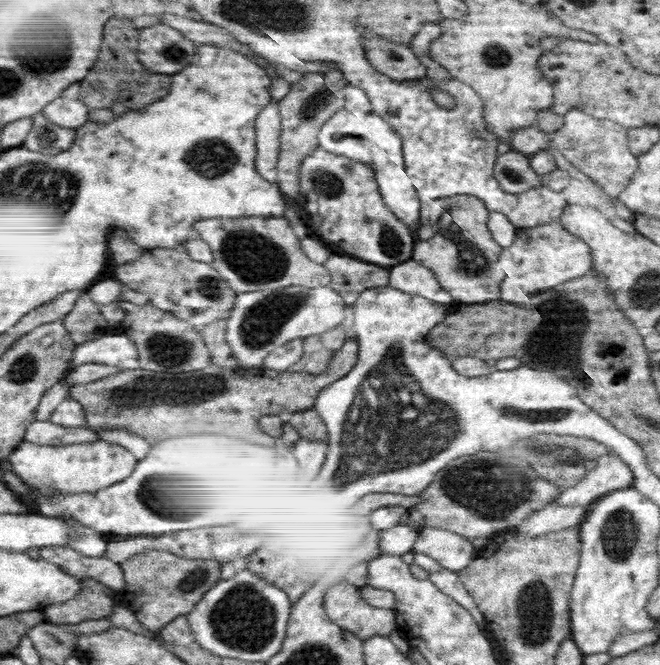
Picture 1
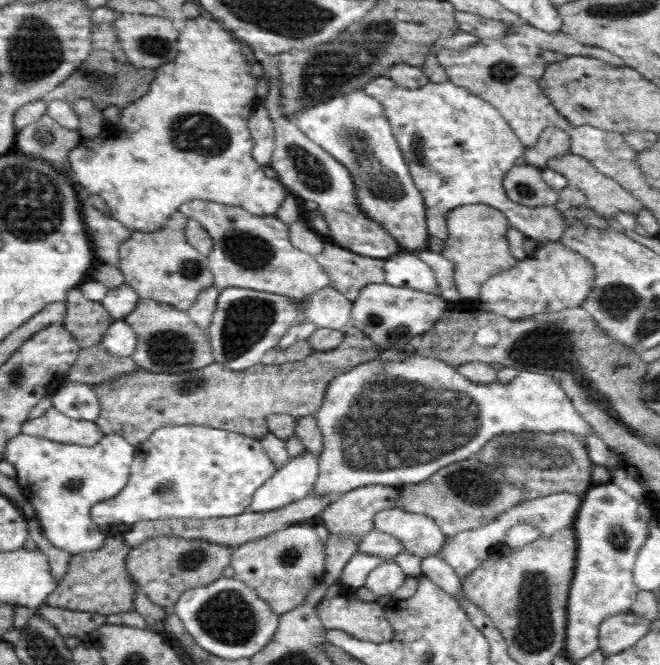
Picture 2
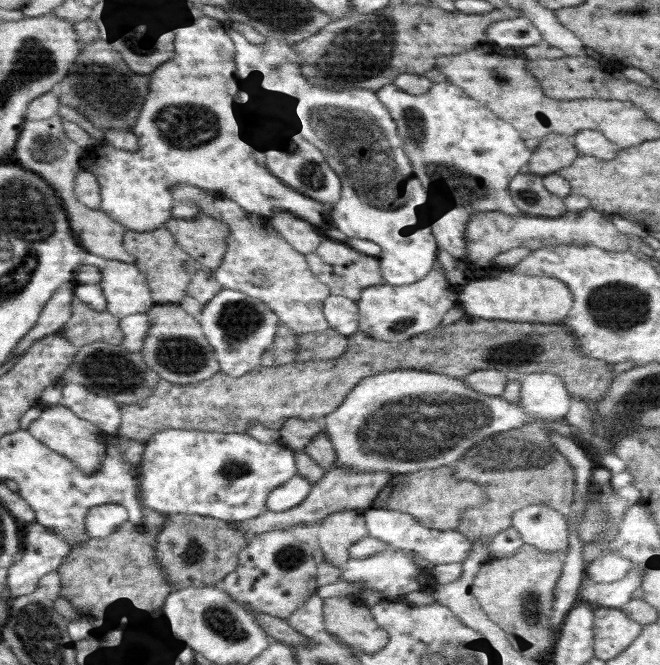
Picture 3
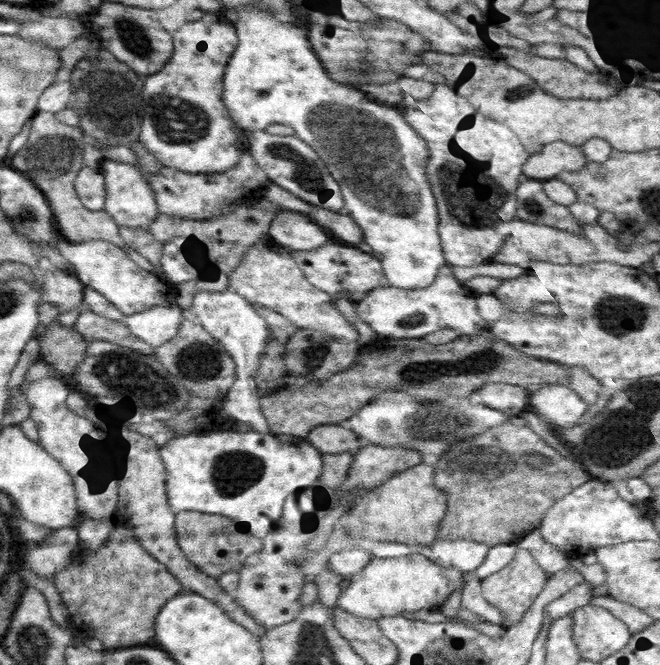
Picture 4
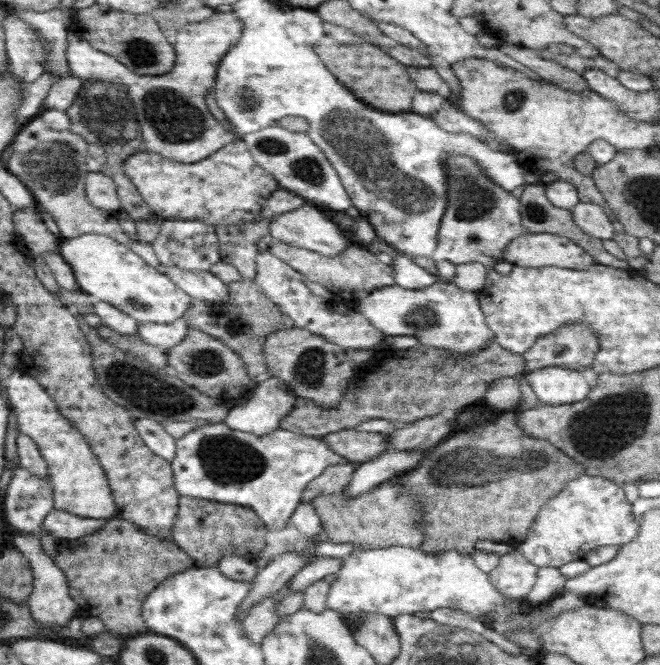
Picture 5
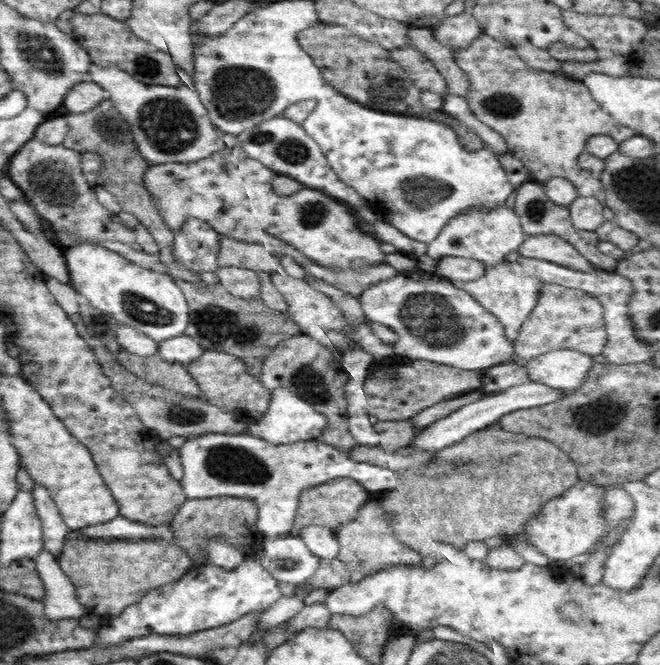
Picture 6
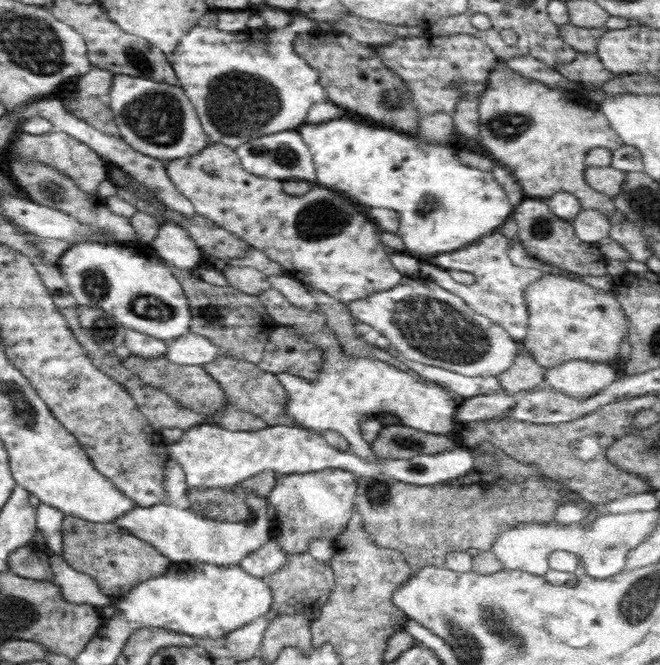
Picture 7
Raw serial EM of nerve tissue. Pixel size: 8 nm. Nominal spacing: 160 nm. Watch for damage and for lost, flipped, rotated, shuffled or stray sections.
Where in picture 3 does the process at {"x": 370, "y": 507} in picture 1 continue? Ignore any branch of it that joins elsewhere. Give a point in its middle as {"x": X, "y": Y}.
{"x": 338, "y": 532}

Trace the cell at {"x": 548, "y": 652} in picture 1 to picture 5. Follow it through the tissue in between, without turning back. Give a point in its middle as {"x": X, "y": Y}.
{"x": 516, "y": 575}

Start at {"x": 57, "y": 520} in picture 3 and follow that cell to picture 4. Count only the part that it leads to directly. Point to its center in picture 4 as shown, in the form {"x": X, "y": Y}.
{"x": 45, "y": 493}

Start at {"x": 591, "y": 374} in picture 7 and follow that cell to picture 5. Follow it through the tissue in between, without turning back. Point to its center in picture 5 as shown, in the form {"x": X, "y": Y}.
{"x": 556, "y": 386}

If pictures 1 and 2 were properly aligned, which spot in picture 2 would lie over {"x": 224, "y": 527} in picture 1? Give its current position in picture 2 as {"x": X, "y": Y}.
{"x": 217, "y": 518}

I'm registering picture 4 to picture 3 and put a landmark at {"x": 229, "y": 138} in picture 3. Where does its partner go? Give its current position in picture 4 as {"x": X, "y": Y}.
{"x": 226, "y": 139}

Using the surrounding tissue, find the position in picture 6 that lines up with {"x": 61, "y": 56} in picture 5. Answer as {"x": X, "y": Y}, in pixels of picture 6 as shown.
{"x": 65, "y": 65}

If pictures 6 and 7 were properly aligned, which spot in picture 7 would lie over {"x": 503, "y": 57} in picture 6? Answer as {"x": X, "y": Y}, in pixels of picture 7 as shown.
{"x": 505, "y": 68}

